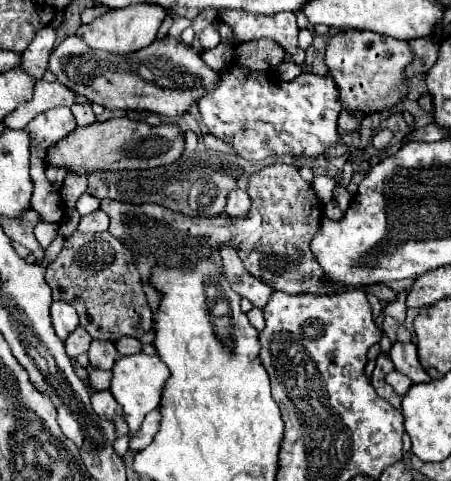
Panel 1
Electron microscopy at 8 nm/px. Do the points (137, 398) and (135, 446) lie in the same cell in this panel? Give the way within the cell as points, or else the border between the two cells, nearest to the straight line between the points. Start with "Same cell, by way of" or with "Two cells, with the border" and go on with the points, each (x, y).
Two cells, with the border (129, 451), (130, 438), (133, 438), (137, 429), (140, 429), (144, 418), (152, 410), (159, 407)

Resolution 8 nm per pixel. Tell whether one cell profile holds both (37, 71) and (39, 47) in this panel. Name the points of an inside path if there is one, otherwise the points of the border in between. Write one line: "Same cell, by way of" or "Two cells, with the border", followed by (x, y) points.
Same cell, by way of (34, 69)

